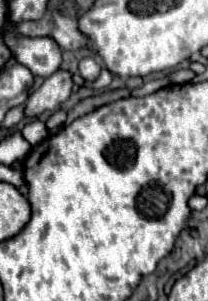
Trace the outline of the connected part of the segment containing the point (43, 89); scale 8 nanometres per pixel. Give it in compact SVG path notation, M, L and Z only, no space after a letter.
M58 70L44 80L44 84L30 94L26 102L26 116L38 116L46 110L56 110L64 104L72 94L72 72Z

